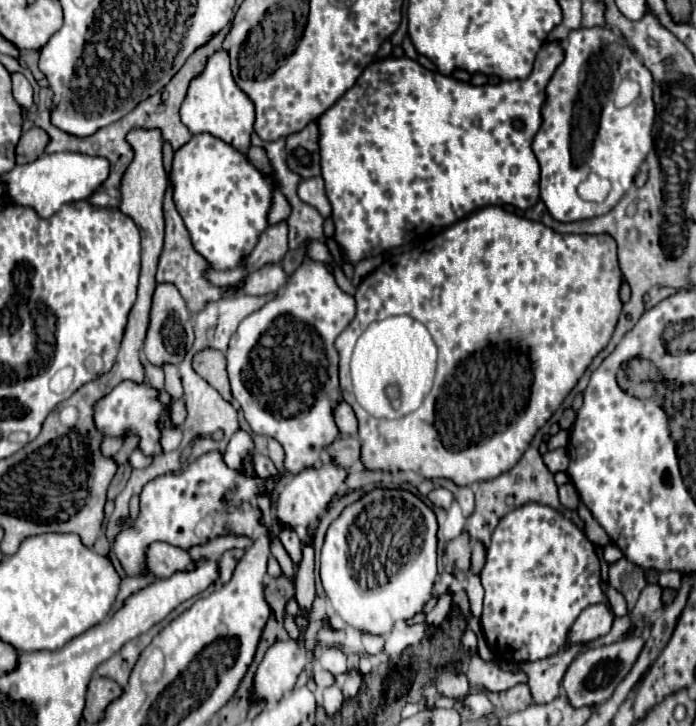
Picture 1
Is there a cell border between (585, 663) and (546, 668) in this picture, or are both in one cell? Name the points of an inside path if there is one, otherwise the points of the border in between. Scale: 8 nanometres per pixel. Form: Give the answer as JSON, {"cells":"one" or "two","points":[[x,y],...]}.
{"cells":"two","points":[[563,693],[562,684],[564,674],[567,674],[568,666],[571,665],[571,663],[586,649]]}

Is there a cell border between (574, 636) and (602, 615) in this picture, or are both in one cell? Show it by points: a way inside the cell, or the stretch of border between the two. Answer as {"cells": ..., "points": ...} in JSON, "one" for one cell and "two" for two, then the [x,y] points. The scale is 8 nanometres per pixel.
{"cells":"one","points":[[587,619]]}

